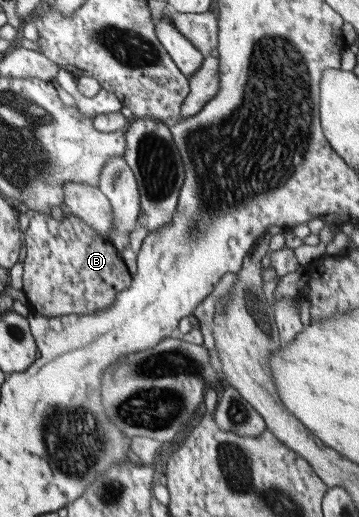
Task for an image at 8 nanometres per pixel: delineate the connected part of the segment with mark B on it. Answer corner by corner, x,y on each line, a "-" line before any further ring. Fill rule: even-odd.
35,212
32,219
29,221
29,227
25,234
24,245
26,245
26,257
24,258
24,273
23,273
23,291
26,294
31,313
36,312
37,314
44,314
45,316
62,316
62,315
88,315
103,309
106,309
114,300
115,297
120,293
120,291
124,291
127,287
130,287
130,284
133,281
133,276
128,272
128,268
126,268
126,264
122,260
120,253
117,249
107,241
105,237
98,235
87,225
86,222
82,221
78,216
74,216
73,214
68,217
65,215
64,220
62,222
55,220
50,215
46,213
38,213

